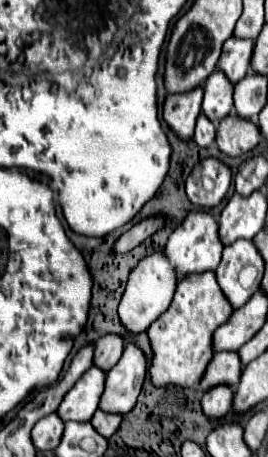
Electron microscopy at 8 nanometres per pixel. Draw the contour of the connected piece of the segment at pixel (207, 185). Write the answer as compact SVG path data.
M205 157L187 177L187 197L199 207L215 207L225 197L231 179L233 173L229 165L215 157Z

